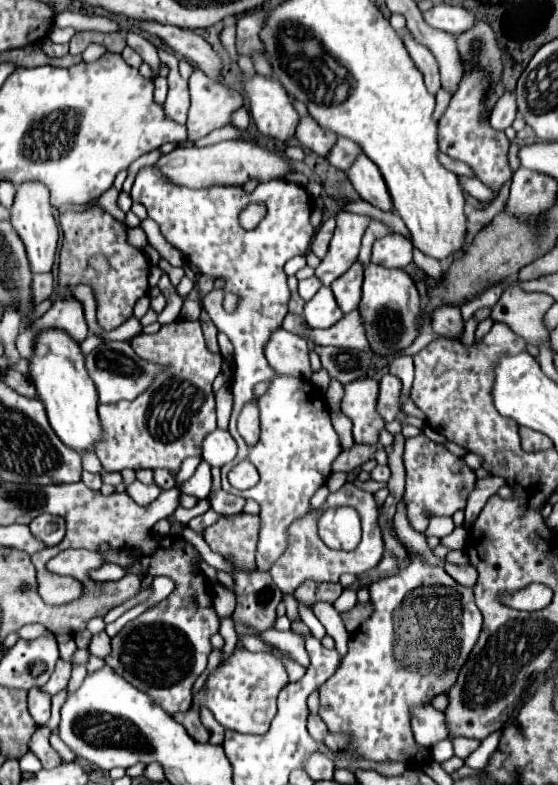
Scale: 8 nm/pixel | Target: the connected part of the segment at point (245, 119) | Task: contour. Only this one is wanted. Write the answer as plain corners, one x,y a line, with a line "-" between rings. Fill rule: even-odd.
245,106
239,108
237,111
235,111
232,115
232,124
235,127
245,129
248,127
250,123
250,113
247,112
247,109

